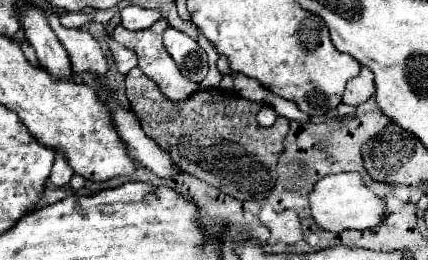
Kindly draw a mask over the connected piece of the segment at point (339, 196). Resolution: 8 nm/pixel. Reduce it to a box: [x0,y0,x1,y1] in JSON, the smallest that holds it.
[311,172,387,232]

